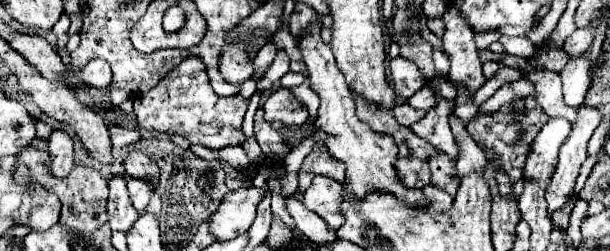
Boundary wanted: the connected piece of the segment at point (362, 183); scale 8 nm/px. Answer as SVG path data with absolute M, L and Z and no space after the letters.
M317 16L311 32L299 42L299 48L301 48L303 62L305 62L307 72L309 72L311 88L321 98L321 106L319 106L319 114L317 114L315 124L317 124L317 128L321 128L333 136L333 138L327 138L323 142L325 142L325 146L333 158L345 162L345 166L347 166L345 182L349 184L351 192L357 198L361 198L365 192L383 190L383 192L393 192L395 196L409 200L409 204L425 206L423 194L419 190L405 188L395 174L393 164L395 164L395 156L397 156L397 146L395 146L393 136L373 132L365 122L361 122L357 118L353 98L349 94L349 88L345 88L345 78L341 76L341 70L337 68L337 64L333 60L333 52L331 52L329 44L323 44L319 30L321 30L321 22Z

